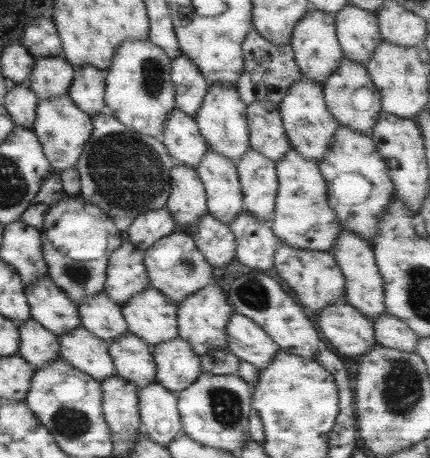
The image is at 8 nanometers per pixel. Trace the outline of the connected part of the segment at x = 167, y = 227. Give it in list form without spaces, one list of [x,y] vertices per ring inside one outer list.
[[[149,210],[138,215],[123,236],[143,252],[177,228],[169,210]]]

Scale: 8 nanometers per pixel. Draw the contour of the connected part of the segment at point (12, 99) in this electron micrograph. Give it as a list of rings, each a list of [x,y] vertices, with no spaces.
[[[26,83],[15,84],[1,100],[10,119],[15,124],[30,129],[33,128],[36,120],[36,109],[39,101],[37,94]]]

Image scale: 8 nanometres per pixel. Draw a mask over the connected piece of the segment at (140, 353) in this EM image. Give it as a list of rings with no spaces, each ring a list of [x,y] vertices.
[[[130,331],[107,344],[118,377],[140,390],[155,382],[156,363],[152,348]]]

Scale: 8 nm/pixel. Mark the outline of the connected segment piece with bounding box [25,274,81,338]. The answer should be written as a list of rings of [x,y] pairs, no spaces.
[[[49,274],[26,288],[25,293],[31,318],[56,337],[81,326],[77,304],[51,281]]]

